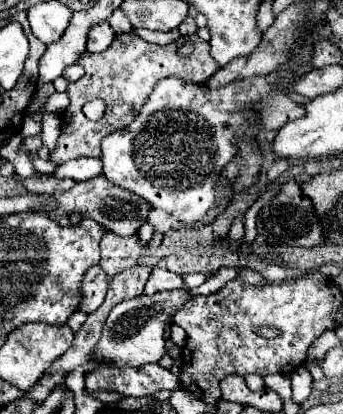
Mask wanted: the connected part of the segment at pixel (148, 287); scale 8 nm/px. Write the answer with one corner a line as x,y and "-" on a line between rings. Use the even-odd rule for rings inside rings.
153,267
147,283
145,283
145,295
153,295
157,291
163,291
163,289
177,289
177,287
183,287
183,281
181,281
181,275
175,275
171,271
167,271
165,267

